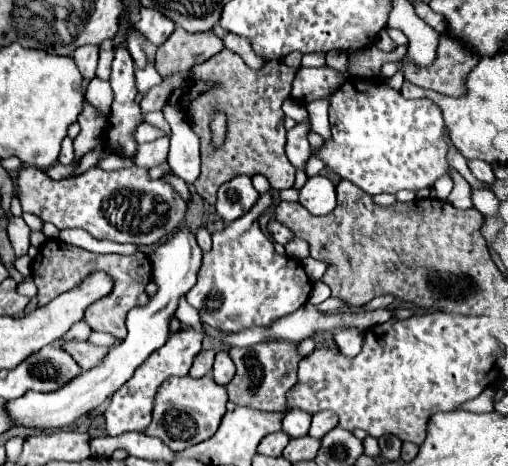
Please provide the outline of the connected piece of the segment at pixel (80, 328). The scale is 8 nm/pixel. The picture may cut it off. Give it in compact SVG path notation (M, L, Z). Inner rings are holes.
M76 322L62 338L58 338L56 342L54 342L54 346L62 346L62 342L70 342L70 340L86 340L88 338L88 334L90 334L90 326L86 324L86 322Z

